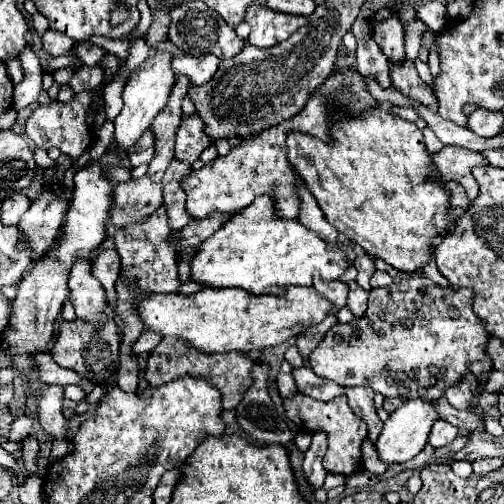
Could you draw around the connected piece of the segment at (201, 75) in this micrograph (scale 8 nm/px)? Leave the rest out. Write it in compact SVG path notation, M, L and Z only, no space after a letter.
M180 55L180 57L174 57L172 69L176 73L186 75L192 85L204 85L216 73L218 63L220 63L220 59L216 59L214 55L200 55L200 57Z

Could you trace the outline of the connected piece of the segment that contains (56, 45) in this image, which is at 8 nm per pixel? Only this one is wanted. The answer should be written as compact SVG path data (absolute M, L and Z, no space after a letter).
M46 31L42 35L42 49L50 55L50 57L58 57L58 55L66 55L70 49L72 49L74 41L68 39L66 35L62 33L56 33L56 31Z

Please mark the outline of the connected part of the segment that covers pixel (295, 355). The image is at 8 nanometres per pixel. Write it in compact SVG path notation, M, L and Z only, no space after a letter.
M296 345L289 347L284 355L285 360L289 362L292 369L301 367L304 364L304 358L298 351Z

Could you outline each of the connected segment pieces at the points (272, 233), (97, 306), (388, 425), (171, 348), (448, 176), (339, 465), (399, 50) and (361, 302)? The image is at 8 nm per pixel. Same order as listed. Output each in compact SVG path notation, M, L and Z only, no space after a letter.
M260 195L250 207L234 213L224 227L204 239L190 261L190 281L214 289L240 287L250 295L260 295L268 291L280 293L278 287L290 285L312 287L314 273L320 273L324 281L332 281L346 271L348 259L340 247L330 251L316 233L308 231L294 219L278 219L272 205L274 201L268 195Z
M78 259L78 263L72 265L68 287L76 315L86 321L98 321L102 317L106 293L100 287L100 281L92 277L88 259Z
M408 399L408 401L404 401L402 407L398 407L388 417L388 421L384 423L382 435L380 435L378 445L376 445L376 451L378 451L380 459L386 465L392 465L392 463L406 463L412 457L416 457L424 449L424 445L428 441L428 433L430 433L432 425L438 419L440 419L440 415L434 409L434 401L426 401L426 399Z
M164 337L158 343L158 347L150 353L148 367L146 367L146 379L152 387L156 387L156 385L164 385L168 381L174 381L178 377L184 377L184 375L202 377L220 389L224 409L232 409L232 407L236 407L236 403L240 403L240 397L244 397L244 391L248 391L248 387L252 385L252 365L254 365L254 361L242 351L240 353L238 351L202 353L202 351L196 351L196 347L192 347L186 339Z
M448 145L432 155L432 165L436 167L436 179L440 179L440 183L458 181L462 183L469 200L472 202L476 199L478 183L472 177L472 167L486 165L486 159L480 153Z
M294 395L290 399L284 401L284 407L286 407L286 415L292 423L296 423L298 427L302 429L308 429L308 431L316 431L316 429L322 429L328 433L328 453L324 457L324 467L326 471L330 473L340 473L340 475L352 475L356 471L360 471L360 463L362 463L362 441L366 439L368 435L368 427L366 423L354 415L354 411L350 409L346 397L338 397L334 401L328 401L328 403L322 403L322 401L316 401L308 395Z
M388 15L384 23L376 23L376 31L372 37L390 61L404 61L404 27L398 21L398 15Z
M356 281L348 283L350 287L350 293L348 293L348 303L346 307L354 313L354 317L362 317L364 311L366 311L366 303L368 303L368 291L364 291Z

